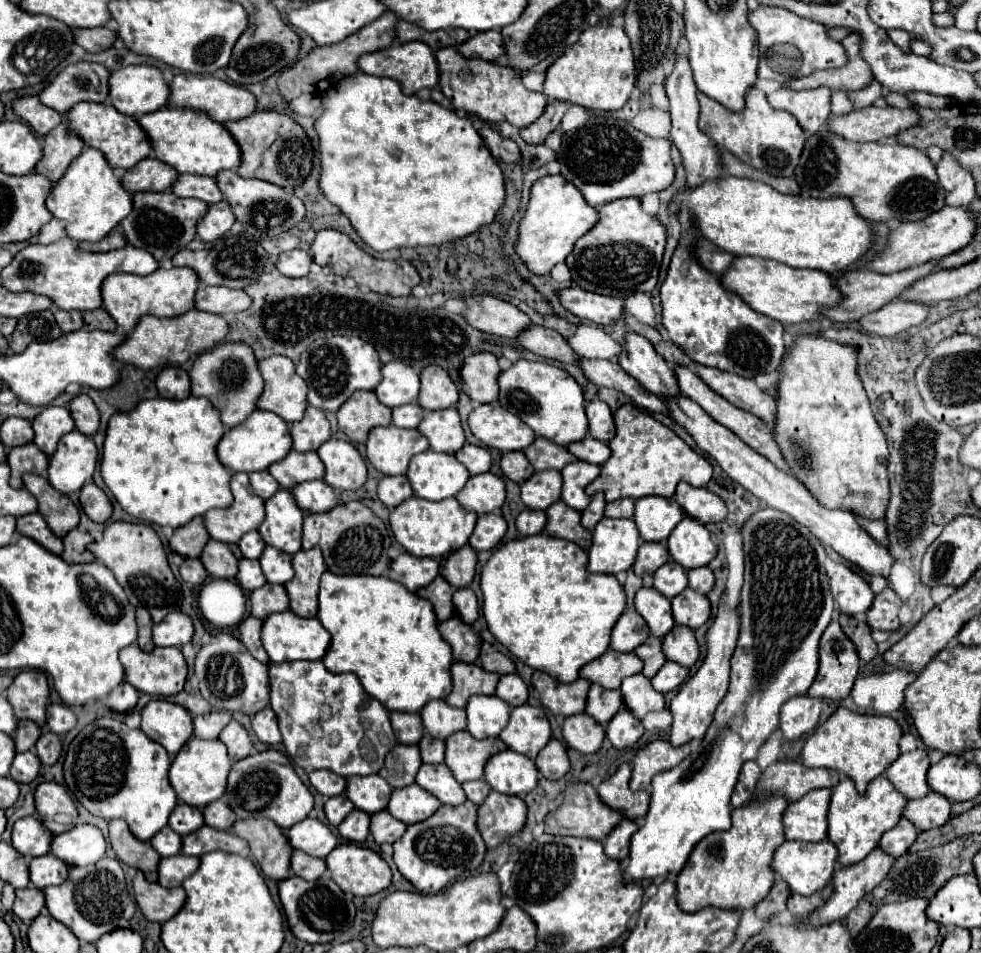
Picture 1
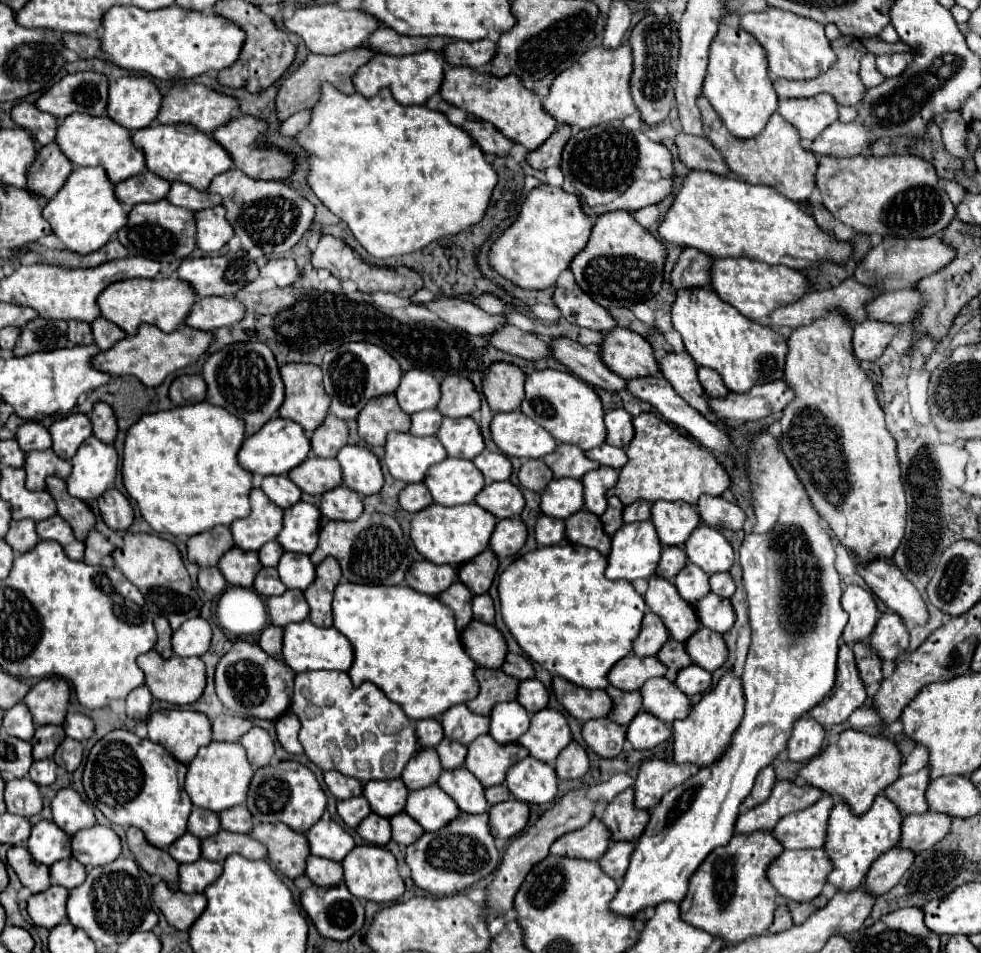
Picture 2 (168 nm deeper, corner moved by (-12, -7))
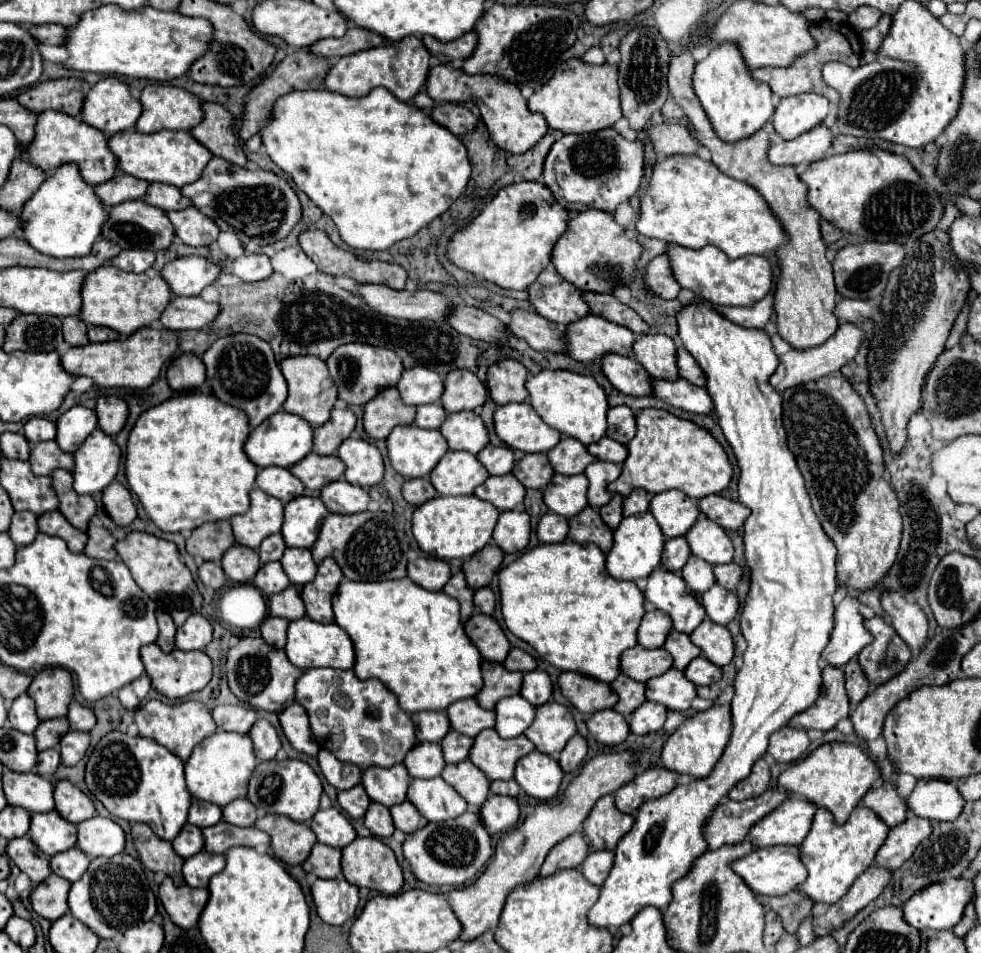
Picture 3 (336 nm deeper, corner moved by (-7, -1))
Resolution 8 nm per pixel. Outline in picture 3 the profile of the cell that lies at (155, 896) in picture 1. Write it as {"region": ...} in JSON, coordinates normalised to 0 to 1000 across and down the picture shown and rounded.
{"region":[[[168,920],[162,931],[162,943],[178,971],[197,975],[201,973],[203,960],[213,945],[213,933],[195,933],[193,929],[178,931],[176,924]]]}

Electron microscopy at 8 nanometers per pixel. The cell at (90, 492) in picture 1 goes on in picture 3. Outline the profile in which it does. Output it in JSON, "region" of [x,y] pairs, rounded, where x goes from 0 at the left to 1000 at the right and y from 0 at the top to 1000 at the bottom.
{"region":[[[119,505],[113,507],[113,511],[109,511],[109,515],[105,515],[105,530],[121,553],[129,553],[140,542],[140,534],[138,534],[131,513],[127,513]]]}

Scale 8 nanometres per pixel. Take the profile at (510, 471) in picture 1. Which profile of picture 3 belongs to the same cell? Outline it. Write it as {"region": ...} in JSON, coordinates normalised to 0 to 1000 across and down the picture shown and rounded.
{"region":[[[543,475],[535,477],[531,484],[525,486],[523,498],[541,513],[554,513],[566,498],[560,482],[556,475]]]}

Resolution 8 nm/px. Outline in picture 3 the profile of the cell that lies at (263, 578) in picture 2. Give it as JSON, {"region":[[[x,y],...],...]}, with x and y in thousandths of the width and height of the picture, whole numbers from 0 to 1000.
{"region":[[[270,591],[262,599],[258,614],[262,618],[266,618],[266,622],[270,622],[270,624],[280,624],[280,622],[286,622],[288,618],[293,618],[297,614],[297,610],[291,603],[286,591]]]}

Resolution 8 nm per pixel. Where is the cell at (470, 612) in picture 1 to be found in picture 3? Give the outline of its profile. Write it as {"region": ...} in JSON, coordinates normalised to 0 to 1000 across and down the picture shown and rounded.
{"region":[[[490,616],[484,620],[484,639],[488,643],[494,643],[494,645],[501,645],[503,639],[505,639],[505,624],[498,616]]]}

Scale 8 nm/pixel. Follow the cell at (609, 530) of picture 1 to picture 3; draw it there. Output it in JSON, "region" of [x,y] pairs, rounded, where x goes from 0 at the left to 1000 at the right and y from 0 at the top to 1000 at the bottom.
{"region":[[[662,536],[637,542],[625,561],[627,561],[625,563],[627,570],[619,582],[621,603],[625,608],[633,608],[633,610],[649,610],[653,605],[662,605],[662,601],[672,593],[676,572],[678,572],[678,561],[676,561],[672,549],[668,549],[668,542]]]}

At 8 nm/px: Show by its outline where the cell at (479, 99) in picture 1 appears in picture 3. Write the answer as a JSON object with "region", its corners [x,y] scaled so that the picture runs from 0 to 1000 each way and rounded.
{"region":[[[448,66],[448,68],[441,68],[437,72],[435,100],[443,108],[484,106],[488,116],[490,116],[490,125],[492,125],[503,150],[509,156],[519,158],[523,163],[539,158],[560,137],[554,121],[541,119],[537,114],[537,106],[533,104],[533,100],[527,93],[527,89],[517,87],[515,83],[505,83],[503,79],[476,79],[470,72],[464,72],[460,68]]]}

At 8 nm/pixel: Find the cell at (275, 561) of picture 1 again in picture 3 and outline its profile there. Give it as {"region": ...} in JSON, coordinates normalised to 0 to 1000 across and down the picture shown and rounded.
{"region":[[[293,576],[286,587],[286,593],[293,599],[293,605],[299,614],[311,614],[319,610],[323,601],[323,593],[315,576]]]}

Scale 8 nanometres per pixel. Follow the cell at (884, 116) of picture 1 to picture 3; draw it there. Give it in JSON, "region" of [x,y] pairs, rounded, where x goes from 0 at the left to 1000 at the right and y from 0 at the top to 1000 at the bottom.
{"region":[[[835,131],[806,148],[801,148],[789,140],[785,145],[782,165],[788,173],[808,173],[808,175],[825,173],[829,169],[843,165],[847,156],[847,148],[849,148],[849,140],[841,131]]]}

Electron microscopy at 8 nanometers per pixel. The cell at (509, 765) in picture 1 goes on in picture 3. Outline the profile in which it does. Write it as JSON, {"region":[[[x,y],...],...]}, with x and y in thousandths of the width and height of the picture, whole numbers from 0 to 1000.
{"region":[[[543,788],[527,801],[525,820],[537,834],[556,841],[568,834],[574,820],[574,809],[566,794]]]}

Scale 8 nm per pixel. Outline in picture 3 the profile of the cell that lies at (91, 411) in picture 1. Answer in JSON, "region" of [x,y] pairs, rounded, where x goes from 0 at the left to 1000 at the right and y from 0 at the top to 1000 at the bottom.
{"region":[[[103,414],[97,431],[99,431],[101,448],[105,452],[109,452],[109,456],[113,456],[113,459],[117,459],[127,448],[127,442],[131,435],[129,423],[117,414]]]}

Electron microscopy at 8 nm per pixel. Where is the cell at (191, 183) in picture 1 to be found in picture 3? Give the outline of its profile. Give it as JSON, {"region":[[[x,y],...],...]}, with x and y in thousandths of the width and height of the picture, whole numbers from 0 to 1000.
{"region":[[[154,192],[150,203],[146,205],[146,211],[156,215],[156,217],[166,219],[168,224],[195,215],[193,209],[187,209],[187,205],[180,196],[170,196],[168,192]]]}

